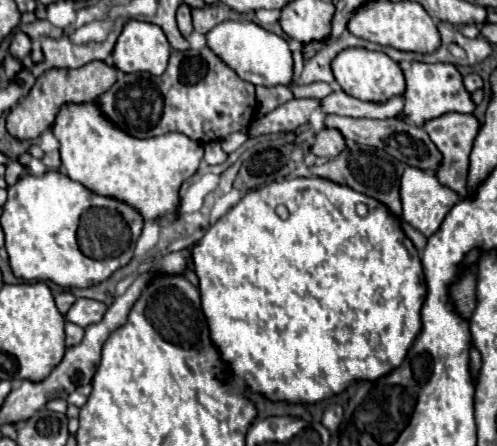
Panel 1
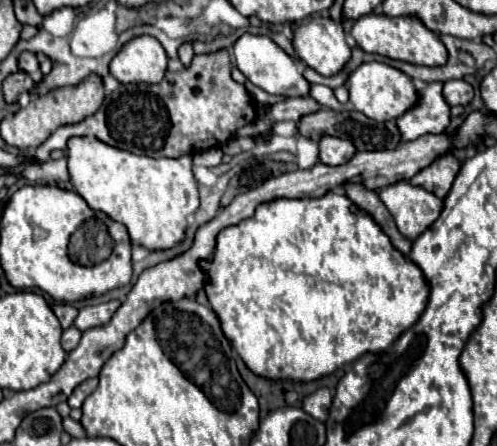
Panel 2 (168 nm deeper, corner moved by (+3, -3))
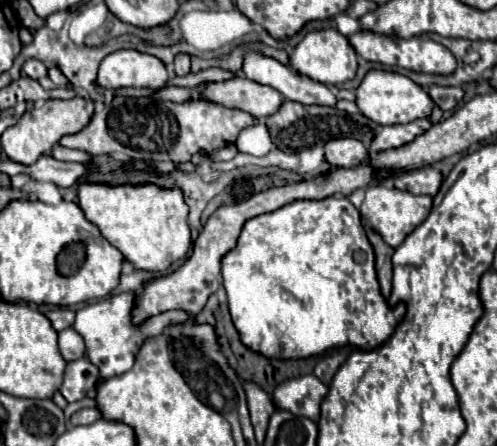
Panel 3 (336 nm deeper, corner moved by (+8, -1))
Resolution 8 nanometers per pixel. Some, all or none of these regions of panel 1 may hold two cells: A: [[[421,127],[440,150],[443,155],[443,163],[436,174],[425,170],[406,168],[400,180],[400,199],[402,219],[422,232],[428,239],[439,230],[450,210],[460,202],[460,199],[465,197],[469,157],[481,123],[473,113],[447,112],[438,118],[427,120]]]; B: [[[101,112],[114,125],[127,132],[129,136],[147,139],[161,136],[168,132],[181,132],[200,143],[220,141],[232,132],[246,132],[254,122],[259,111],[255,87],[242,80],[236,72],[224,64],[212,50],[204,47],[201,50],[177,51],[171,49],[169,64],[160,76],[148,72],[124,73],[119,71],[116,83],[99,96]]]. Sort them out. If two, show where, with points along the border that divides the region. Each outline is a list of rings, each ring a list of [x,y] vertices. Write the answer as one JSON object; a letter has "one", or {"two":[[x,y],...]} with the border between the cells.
{"A":{"two":[[436,174],[437,179],[441,183],[447,185],[462,197]]},"B":"one"}

